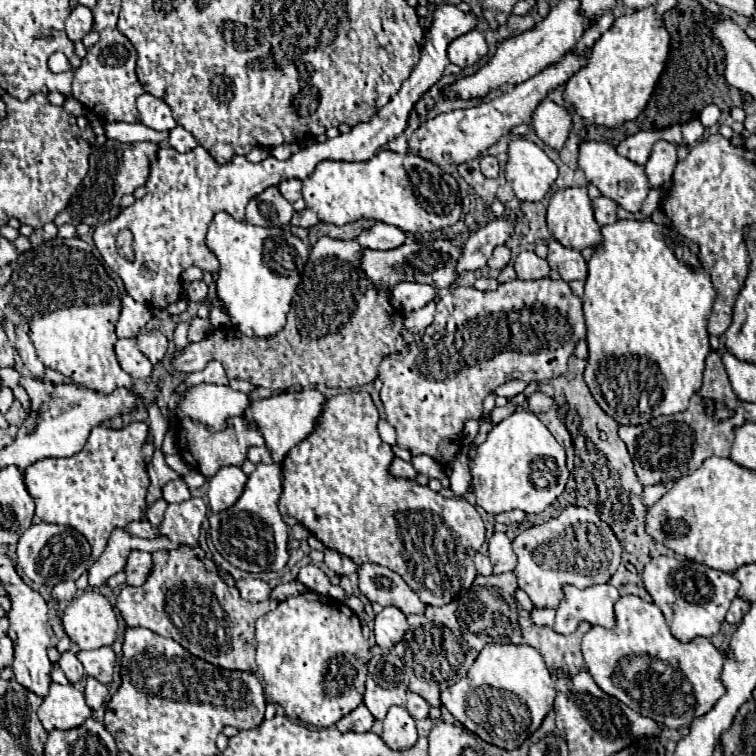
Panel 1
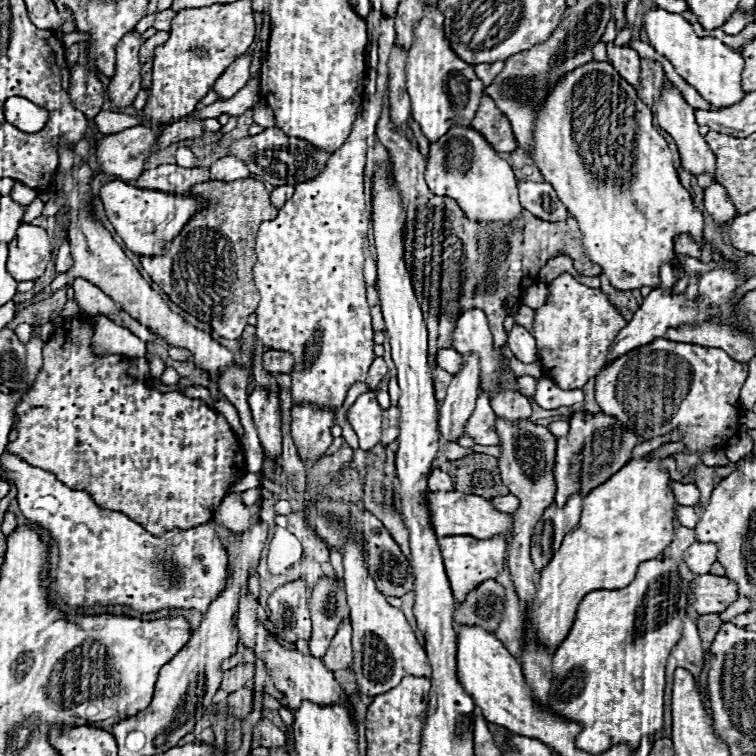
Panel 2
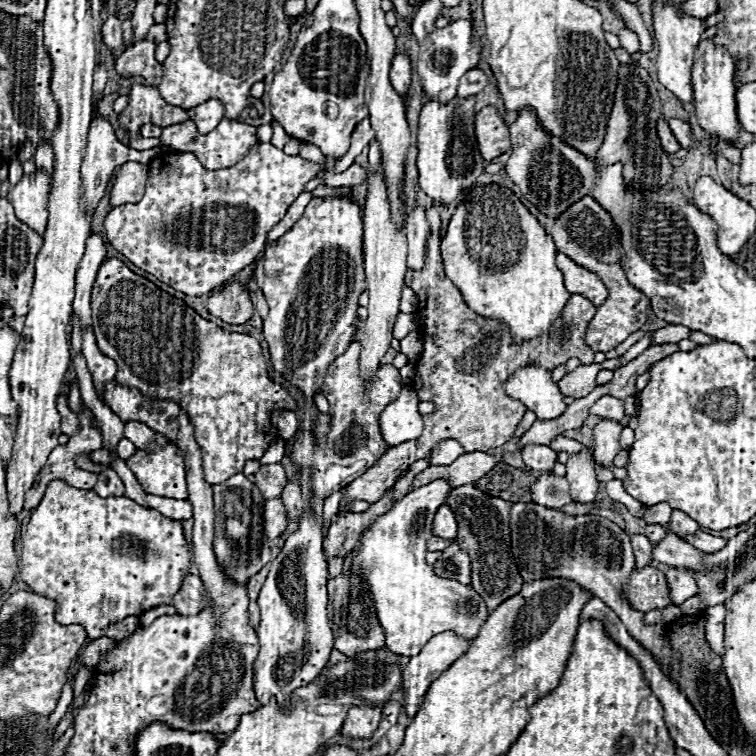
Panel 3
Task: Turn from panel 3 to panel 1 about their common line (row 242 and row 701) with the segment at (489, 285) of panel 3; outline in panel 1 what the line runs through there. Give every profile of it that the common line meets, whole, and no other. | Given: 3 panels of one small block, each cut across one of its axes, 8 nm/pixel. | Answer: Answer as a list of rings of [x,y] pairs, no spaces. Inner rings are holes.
[[[488,644],[478,654],[466,678],[442,692],[442,706],[484,742],[504,750],[516,750],[540,728],[542,720],[552,710],[554,698],[554,680],[544,658],[532,646]]]

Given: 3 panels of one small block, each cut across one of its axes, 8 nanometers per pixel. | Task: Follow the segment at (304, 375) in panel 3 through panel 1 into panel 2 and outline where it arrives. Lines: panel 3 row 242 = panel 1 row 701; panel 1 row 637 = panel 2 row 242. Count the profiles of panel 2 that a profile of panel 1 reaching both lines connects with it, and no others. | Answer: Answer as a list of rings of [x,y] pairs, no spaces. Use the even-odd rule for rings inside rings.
[[[382,16],[378,26],[378,44],[380,44],[380,64],[378,64],[378,88],[369,102],[364,101],[361,107],[368,107],[358,114],[354,128],[348,140],[340,150],[332,154],[324,172],[304,184],[296,186],[294,196],[280,208],[278,216],[270,222],[262,222],[256,238],[258,262],[254,266],[254,282],[260,290],[260,304],[256,308],[258,324],[256,338],[260,344],[290,352],[296,360],[292,376],[292,400],[294,404],[310,402],[318,406],[340,408],[348,388],[354,382],[364,382],[366,372],[372,364],[374,342],[372,342],[372,324],[370,308],[366,304],[366,282],[364,282],[364,236],[368,232],[368,216],[364,214],[364,188],[362,172],[366,162],[368,140],[374,140],[374,128],[382,110],[382,94],[388,84],[386,60],[390,48],[394,46],[394,18]]]

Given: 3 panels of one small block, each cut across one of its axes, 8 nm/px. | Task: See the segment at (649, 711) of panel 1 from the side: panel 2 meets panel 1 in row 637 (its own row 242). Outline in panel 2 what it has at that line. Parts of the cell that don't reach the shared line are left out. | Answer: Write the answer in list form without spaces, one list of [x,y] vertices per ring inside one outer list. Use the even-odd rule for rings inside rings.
[[[588,62],[582,64],[580,68],[568,72],[568,76],[562,76],[548,92],[546,100],[542,102],[536,120],[534,120],[534,148],[532,148],[532,158],[536,162],[536,166],[540,168],[540,172],[544,174],[546,182],[550,182],[558,194],[558,198],[562,200],[562,204],[568,208],[568,212],[578,220],[580,230],[584,234],[584,250],[588,254],[588,258],[596,264],[602,266],[602,272],[608,276],[608,280],[612,282],[614,288],[618,290],[634,290],[634,288],[642,288],[642,286],[658,286],[660,284],[660,276],[658,270],[664,262],[672,262],[674,260],[674,236],[680,232],[690,234],[694,240],[702,242],[702,212],[694,208],[692,198],[688,194],[688,190],[680,184],[676,168],[672,166],[672,154],[670,148],[666,144],[666,140],[656,132],[656,128],[652,126],[652,114],[650,108],[636,96],[634,86],[630,86],[608,62]]]

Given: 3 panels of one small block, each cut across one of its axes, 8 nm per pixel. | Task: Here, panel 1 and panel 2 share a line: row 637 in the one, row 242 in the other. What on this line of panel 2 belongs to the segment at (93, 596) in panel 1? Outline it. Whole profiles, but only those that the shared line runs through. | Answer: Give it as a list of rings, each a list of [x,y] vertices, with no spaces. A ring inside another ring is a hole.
[[[56,138],[52,142],[52,146],[58,150],[58,172],[64,174],[62,182],[60,182],[60,186],[62,186],[60,192],[64,196],[64,202],[62,202],[56,218],[58,218],[58,222],[62,224],[62,228],[64,228],[64,232],[68,236],[70,252],[72,252],[72,258],[74,258],[74,266],[72,266],[70,272],[58,274],[58,278],[54,278],[54,282],[45,287],[42,293],[49,293],[64,288],[76,276],[86,278],[88,282],[98,286],[104,294],[108,294],[116,304],[120,304],[122,310],[126,310],[134,320],[138,320],[150,332],[158,334],[160,338],[164,338],[174,348],[188,350],[190,352],[188,362],[192,362],[202,372],[206,372],[210,376],[216,376],[222,370],[226,370],[228,366],[232,366],[234,364],[234,354],[226,346],[220,346],[208,332],[194,328],[182,316],[172,312],[166,306],[166,302],[140,276],[140,272],[134,268],[134,264],[126,258],[124,250],[114,242],[112,234],[102,226],[100,218],[96,216],[94,194],[92,194],[92,186],[90,186],[90,182],[94,178],[92,168],[86,162],[78,164],[80,156],[76,156],[74,146],[64,144],[62,138]]]

